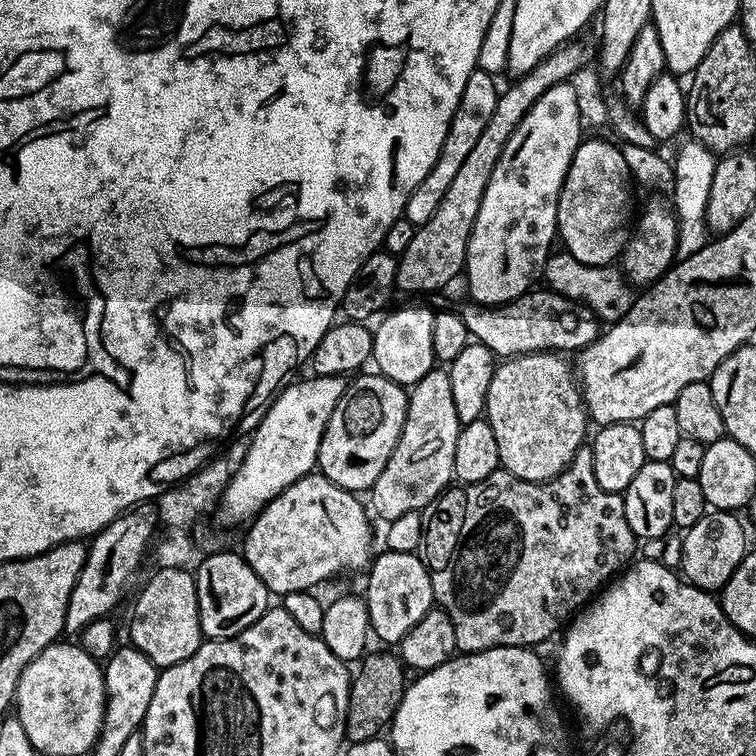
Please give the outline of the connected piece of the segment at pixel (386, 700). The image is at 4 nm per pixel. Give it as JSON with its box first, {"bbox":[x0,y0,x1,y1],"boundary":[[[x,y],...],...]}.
{"bbox":[344,650,406,744],"boundary":[[[380,650],[384,652],[369,651],[367,655],[359,661],[358,667],[355,669],[354,675],[350,680],[348,689],[348,709],[346,710],[346,722],[344,723],[344,734],[348,744],[357,744],[358,742],[366,742],[367,740],[375,740],[381,735],[380,732],[391,725],[394,714],[398,710],[398,706],[404,697],[404,689],[406,687],[406,679],[404,680],[405,665],[402,663],[399,655],[390,653],[388,650]]]}

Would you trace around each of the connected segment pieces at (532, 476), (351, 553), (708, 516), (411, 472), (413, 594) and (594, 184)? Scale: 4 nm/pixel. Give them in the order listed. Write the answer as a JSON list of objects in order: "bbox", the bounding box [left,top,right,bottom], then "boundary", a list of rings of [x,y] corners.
[{"bbox":[484,352,590,482],"boundary":[[[527,352],[525,356],[514,356],[505,359],[503,362],[495,365],[492,377],[490,378],[490,390],[486,394],[486,406],[484,407],[484,416],[488,421],[490,430],[494,430],[494,439],[498,441],[498,458],[500,459],[500,468],[505,472],[514,474],[523,480],[538,482],[543,480],[552,480],[563,468],[574,458],[576,451],[585,443],[584,431],[590,428],[590,417],[584,407],[584,397],[581,393],[577,377],[574,375],[574,368],[571,363],[567,364],[563,355],[554,352]]]},{"bbox":[242,474,374,594],"boundary":[[[309,474],[309,475],[303,476],[302,478],[298,478],[298,482],[294,482],[286,490],[282,490],[282,494],[278,494],[275,498],[273,498],[273,500],[269,502],[269,504],[267,504],[266,507],[264,507],[264,509],[261,510],[261,512],[256,513],[254,519],[251,521],[251,523],[247,525],[247,528],[249,527],[248,533],[246,533],[244,536],[244,548],[242,547],[242,555],[243,555],[244,561],[248,565],[250,565],[250,567],[252,567],[252,569],[254,570],[254,574],[258,574],[258,578],[262,578],[262,582],[268,588],[269,593],[272,593],[272,594],[276,594],[276,592],[277,594],[283,594],[286,592],[306,592],[306,591],[315,589],[314,587],[315,584],[320,584],[323,582],[323,580],[328,580],[331,578],[331,576],[338,575],[340,571],[356,572],[359,570],[359,568],[361,568],[361,570],[367,569],[369,567],[370,561],[373,559],[373,556],[374,556],[374,551],[372,552],[372,528],[370,525],[368,525],[369,513],[366,511],[366,508],[365,508],[366,513],[364,513],[364,508],[362,505],[360,505],[360,500],[361,500],[361,497],[357,495],[357,493],[347,492],[345,488],[343,488],[342,486],[338,486],[334,482],[330,482],[322,474]]]},{"bbox":[678,510,750,593],"boundary":[[[709,510],[683,533],[682,558],[678,568],[683,579],[695,588],[703,588],[710,593],[722,589],[749,551],[750,544],[744,537],[744,528],[736,516],[739,515]]]},{"bbox":[370,366,462,522],"boundary":[[[433,366],[418,383],[411,385],[408,392],[408,409],[402,426],[402,434],[375,484],[370,489],[372,496],[371,511],[381,516],[384,522],[394,518],[402,518],[402,514],[420,512],[428,507],[453,479],[454,446],[458,446],[458,434],[462,425],[458,418],[458,410],[454,410],[454,397],[450,391],[450,378],[443,367]]]},{"bbox":[362,552,432,646],"boundary":[[[381,552],[367,569],[368,585],[362,591],[362,599],[368,608],[371,635],[384,643],[381,645],[396,646],[417,622],[422,622],[427,612],[432,611],[432,583],[427,564],[416,552]]]},{"bbox":[556,138,634,266],"boundary":[[[588,138],[581,139],[580,145],[576,148],[576,153],[572,155],[570,162],[570,170],[566,170],[566,178],[560,187],[558,194],[558,210],[556,211],[556,230],[558,233],[558,240],[561,244],[563,251],[569,252],[578,262],[589,264],[590,266],[608,266],[613,262],[612,259],[619,257],[624,251],[624,247],[628,245],[628,237],[630,229],[634,224],[634,212],[632,216],[632,188],[634,189],[633,181],[630,179],[630,173],[626,166],[626,158],[622,158],[619,147],[614,143],[611,144],[608,140],[588,140]]]}]

